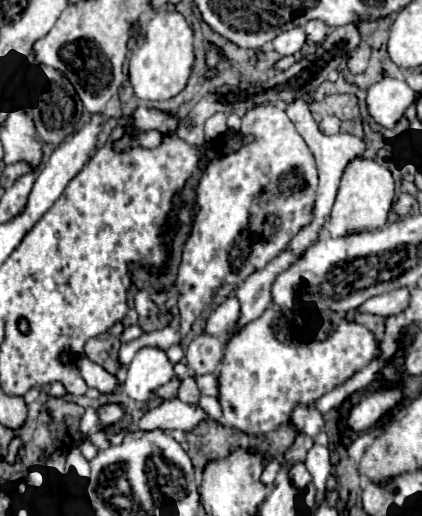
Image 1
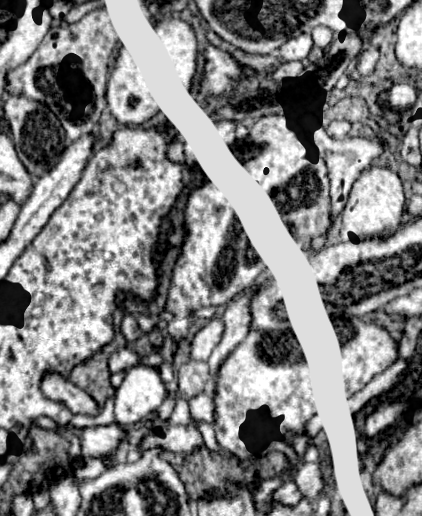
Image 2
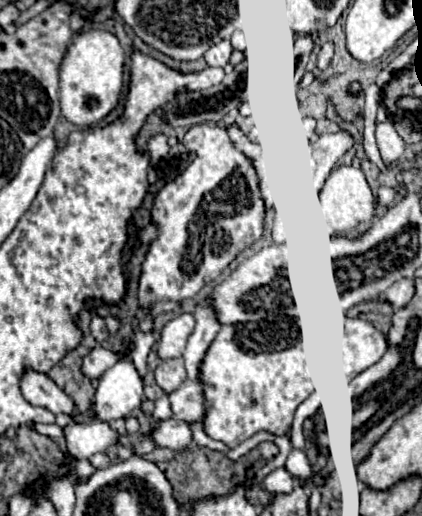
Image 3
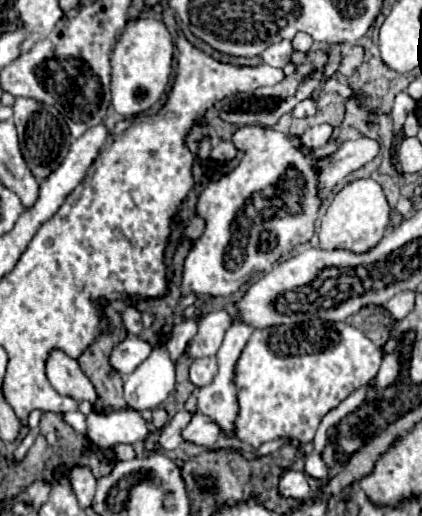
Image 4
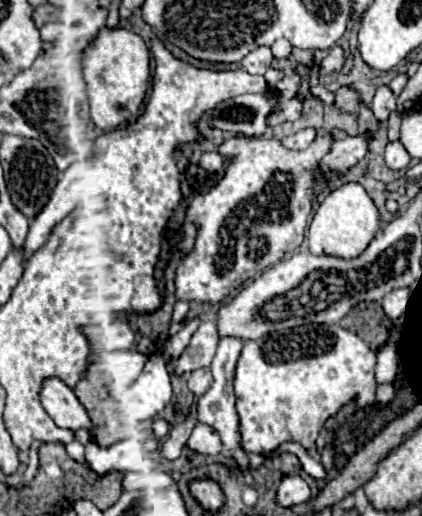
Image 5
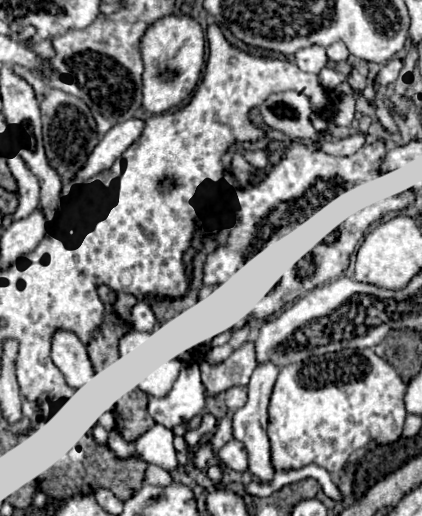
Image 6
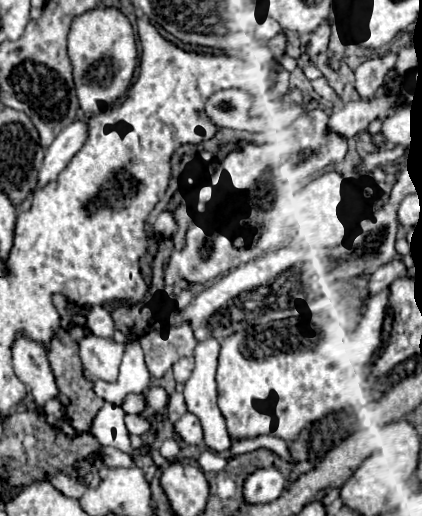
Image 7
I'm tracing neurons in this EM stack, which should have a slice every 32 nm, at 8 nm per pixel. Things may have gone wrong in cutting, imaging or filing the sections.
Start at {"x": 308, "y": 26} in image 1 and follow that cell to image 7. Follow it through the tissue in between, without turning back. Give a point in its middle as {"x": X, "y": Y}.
{"x": 268, "y": 28}

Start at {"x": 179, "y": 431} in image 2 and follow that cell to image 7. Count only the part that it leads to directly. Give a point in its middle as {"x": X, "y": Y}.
{"x": 188, "y": 428}

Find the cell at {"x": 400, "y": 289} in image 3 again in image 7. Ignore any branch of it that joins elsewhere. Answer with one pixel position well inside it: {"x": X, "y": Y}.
{"x": 382, "y": 279}

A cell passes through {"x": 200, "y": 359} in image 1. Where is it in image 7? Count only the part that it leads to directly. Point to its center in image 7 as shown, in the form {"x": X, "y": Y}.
{"x": 182, "y": 371}

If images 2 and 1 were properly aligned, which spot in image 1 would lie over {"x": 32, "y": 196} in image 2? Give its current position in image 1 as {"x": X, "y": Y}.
{"x": 47, "y": 168}

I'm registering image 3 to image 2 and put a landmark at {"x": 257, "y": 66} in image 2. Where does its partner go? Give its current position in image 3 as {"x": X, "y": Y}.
{"x": 184, "y": 74}

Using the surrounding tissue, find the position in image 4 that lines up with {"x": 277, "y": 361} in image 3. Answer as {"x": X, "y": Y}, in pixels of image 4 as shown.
{"x": 307, "y": 365}

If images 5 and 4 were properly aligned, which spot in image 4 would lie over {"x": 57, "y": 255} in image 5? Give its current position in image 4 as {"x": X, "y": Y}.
{"x": 67, "y": 223}

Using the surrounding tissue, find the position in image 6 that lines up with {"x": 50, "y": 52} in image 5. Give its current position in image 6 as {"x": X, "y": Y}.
{"x": 106, "y": 18}

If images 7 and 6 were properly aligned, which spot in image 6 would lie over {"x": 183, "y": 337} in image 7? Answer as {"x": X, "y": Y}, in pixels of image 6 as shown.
{"x": 241, "y": 365}

